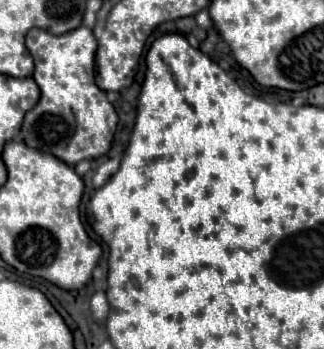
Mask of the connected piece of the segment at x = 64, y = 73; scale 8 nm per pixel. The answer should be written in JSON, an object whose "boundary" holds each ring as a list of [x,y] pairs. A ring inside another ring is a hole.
{"boundary":[[[87,26],[55,36],[41,28],[27,32],[27,50],[35,60],[33,80],[41,88],[41,98],[33,110],[27,112],[21,134],[25,144],[41,152],[49,152],[67,164],[79,160],[93,160],[111,148],[117,128],[117,112],[107,100],[105,92],[95,84],[95,52],[97,40]],[[79,124],[79,134],[77,134]]]}

